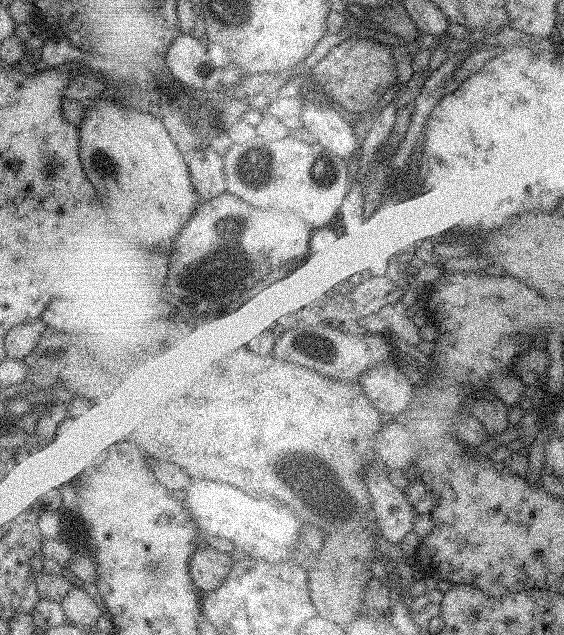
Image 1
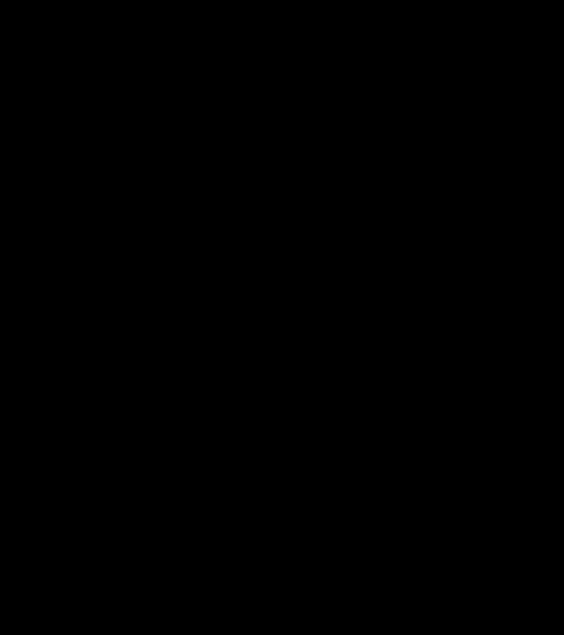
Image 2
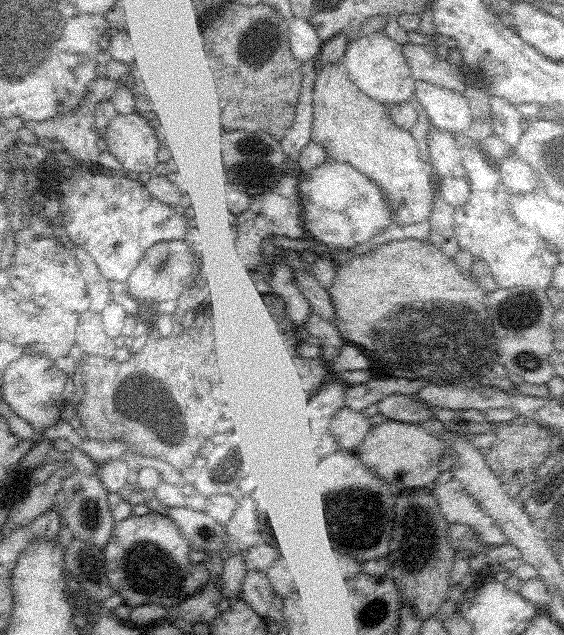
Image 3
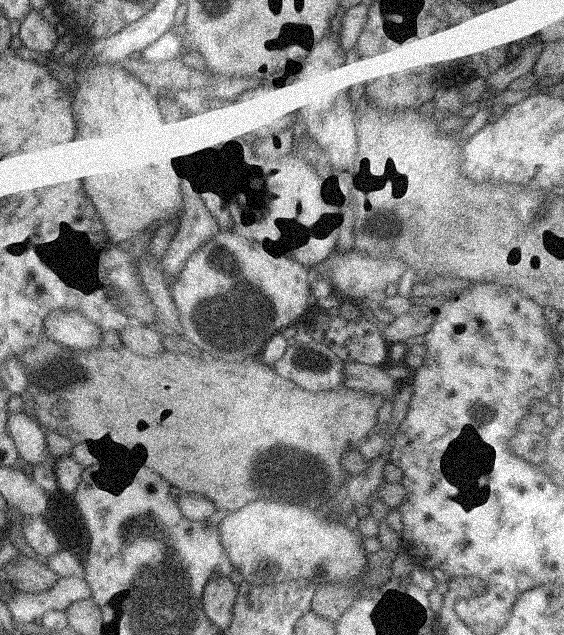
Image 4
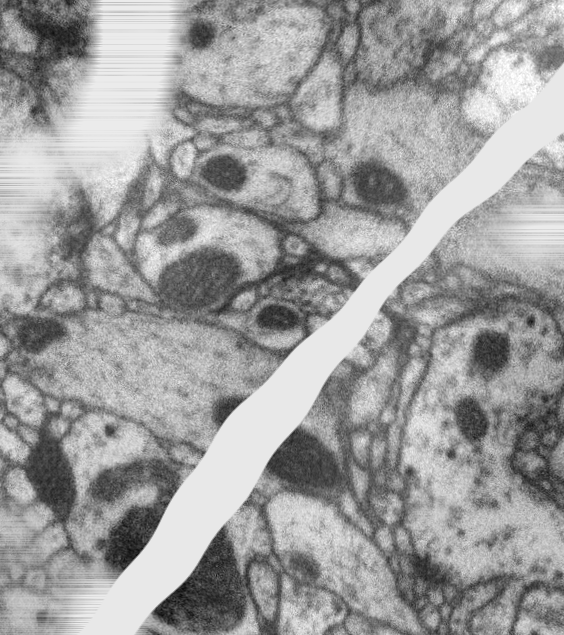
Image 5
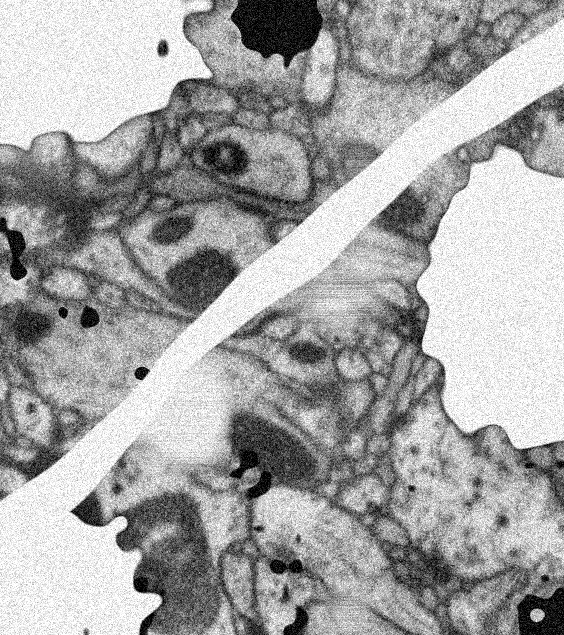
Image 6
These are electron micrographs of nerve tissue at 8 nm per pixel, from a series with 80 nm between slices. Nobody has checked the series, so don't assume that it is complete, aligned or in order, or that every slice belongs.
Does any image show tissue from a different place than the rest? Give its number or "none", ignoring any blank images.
3

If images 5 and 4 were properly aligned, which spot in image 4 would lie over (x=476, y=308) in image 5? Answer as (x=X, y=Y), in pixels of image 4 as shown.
(x=459, y=307)

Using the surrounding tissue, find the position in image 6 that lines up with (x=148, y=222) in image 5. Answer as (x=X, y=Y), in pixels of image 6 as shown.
(x=154, y=213)

